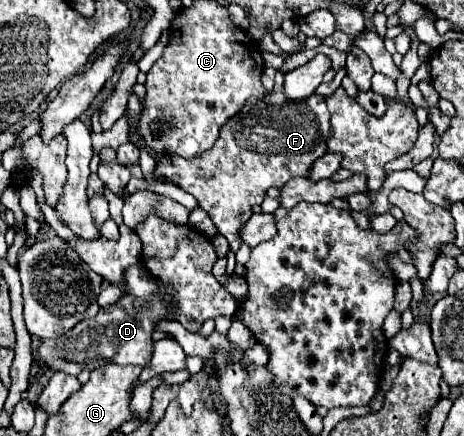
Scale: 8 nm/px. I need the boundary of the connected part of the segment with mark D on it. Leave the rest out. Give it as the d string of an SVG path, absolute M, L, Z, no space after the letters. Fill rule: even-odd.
M122 295L114 305L102 307L94 319L80 321L66 335L42 339L36 351L36 359L52 371L62 371L68 375L78 375L82 369L92 371L106 363L142 367L152 355L150 333L154 331L154 323L164 319L164 313L166 309L158 299L154 299L150 305L148 301L140 301L138 297Z

